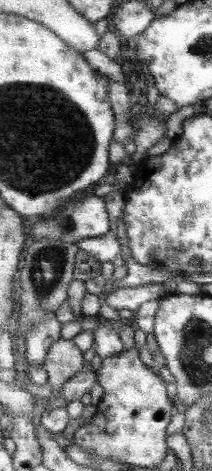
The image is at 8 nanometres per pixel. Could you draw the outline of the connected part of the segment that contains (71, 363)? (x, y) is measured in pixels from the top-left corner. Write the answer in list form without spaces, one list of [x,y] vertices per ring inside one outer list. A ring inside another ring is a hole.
[[[61,338],[56,341],[49,348],[43,367],[54,387],[54,393],[48,399],[59,398],[63,383],[69,381],[71,376],[76,376],[85,367],[86,362],[83,351],[73,340]]]

